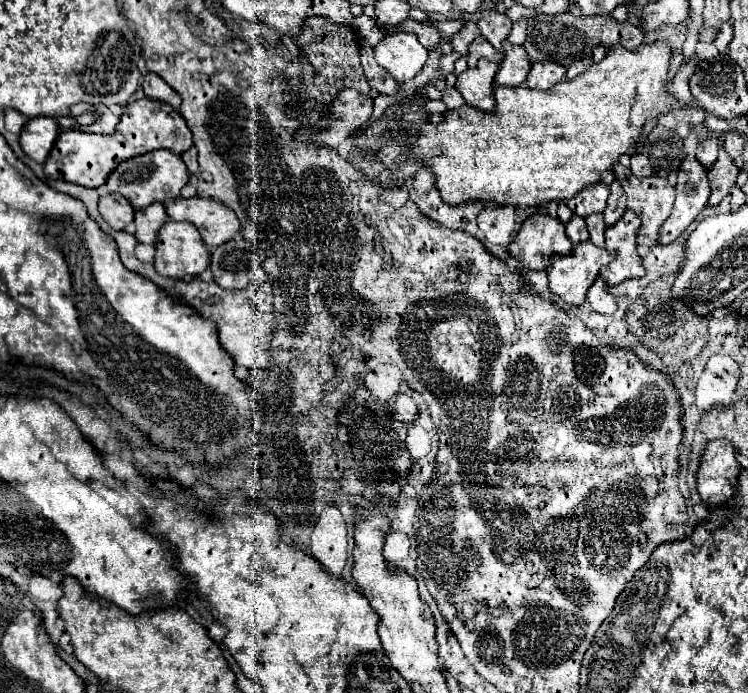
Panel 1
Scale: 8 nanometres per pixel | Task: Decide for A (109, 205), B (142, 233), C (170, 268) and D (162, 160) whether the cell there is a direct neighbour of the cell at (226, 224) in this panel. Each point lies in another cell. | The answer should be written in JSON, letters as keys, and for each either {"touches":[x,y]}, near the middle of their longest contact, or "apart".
{"A":"apart","B":{"touches":[165,212]},"C":{"touches":[197,231]},"D":{"touches":[172,199]}}

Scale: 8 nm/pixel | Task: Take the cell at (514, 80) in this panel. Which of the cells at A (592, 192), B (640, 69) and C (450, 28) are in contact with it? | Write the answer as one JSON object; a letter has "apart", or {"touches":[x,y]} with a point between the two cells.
{"A":"apart","B":{"touches":[509,87]},"C":"apart"}

